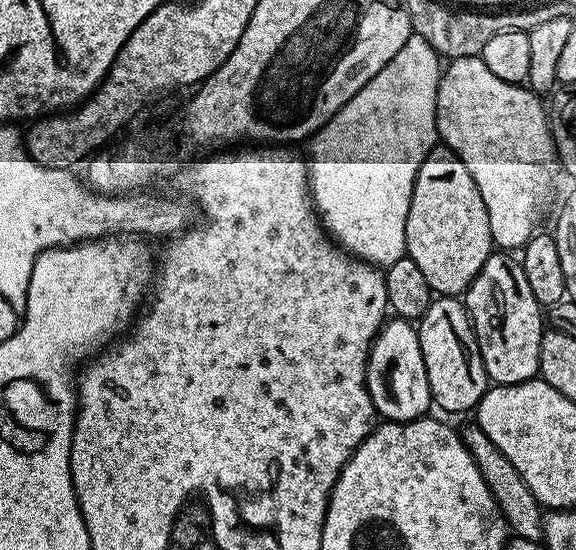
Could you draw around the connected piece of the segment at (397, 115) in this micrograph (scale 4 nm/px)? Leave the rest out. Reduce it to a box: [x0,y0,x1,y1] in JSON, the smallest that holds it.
[308,34,443,269]

